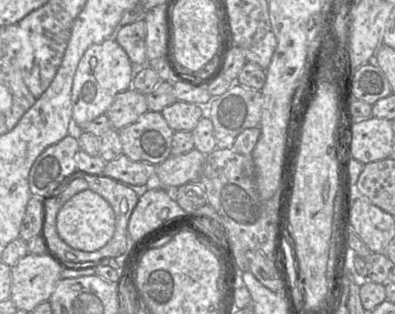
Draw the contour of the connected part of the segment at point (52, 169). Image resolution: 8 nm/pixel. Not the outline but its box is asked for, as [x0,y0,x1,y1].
[28,124,80,197]

